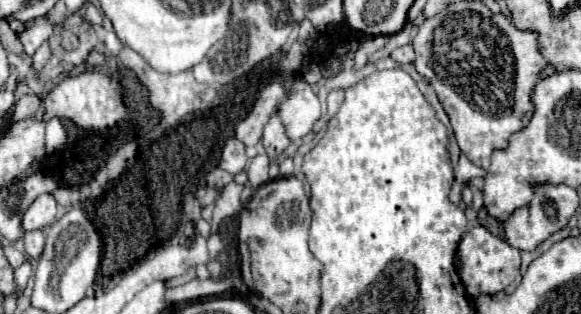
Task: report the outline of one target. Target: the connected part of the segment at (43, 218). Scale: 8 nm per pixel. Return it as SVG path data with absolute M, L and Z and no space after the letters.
M40 194L32 206L26 210L24 218L22 218L22 228L24 230L38 230L44 228L48 224L52 224L56 220L56 200L52 194Z

